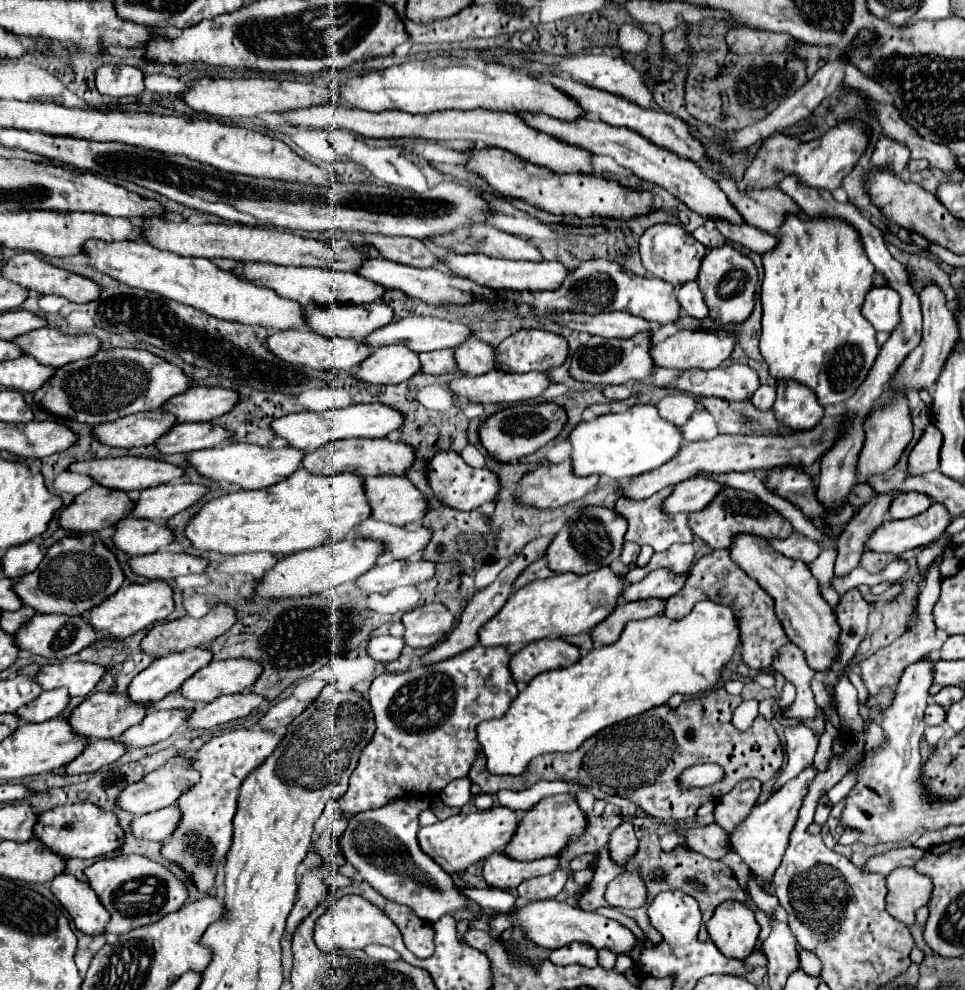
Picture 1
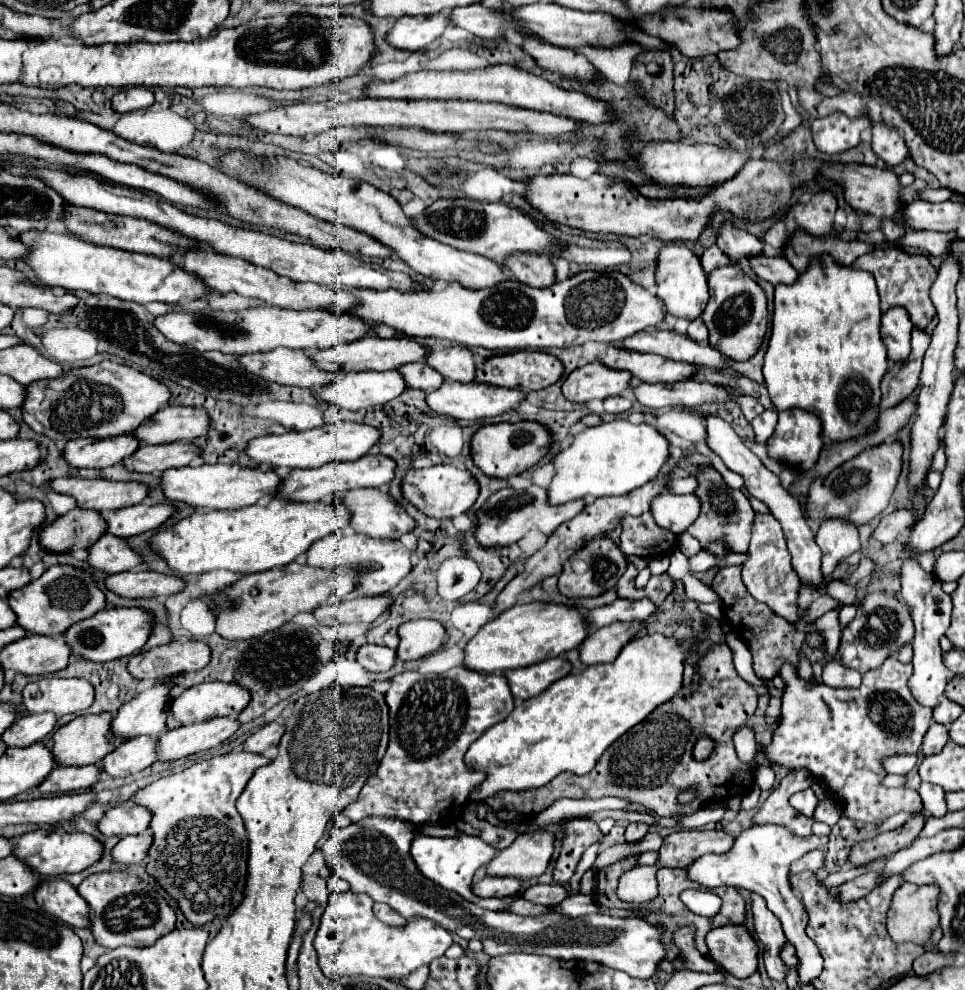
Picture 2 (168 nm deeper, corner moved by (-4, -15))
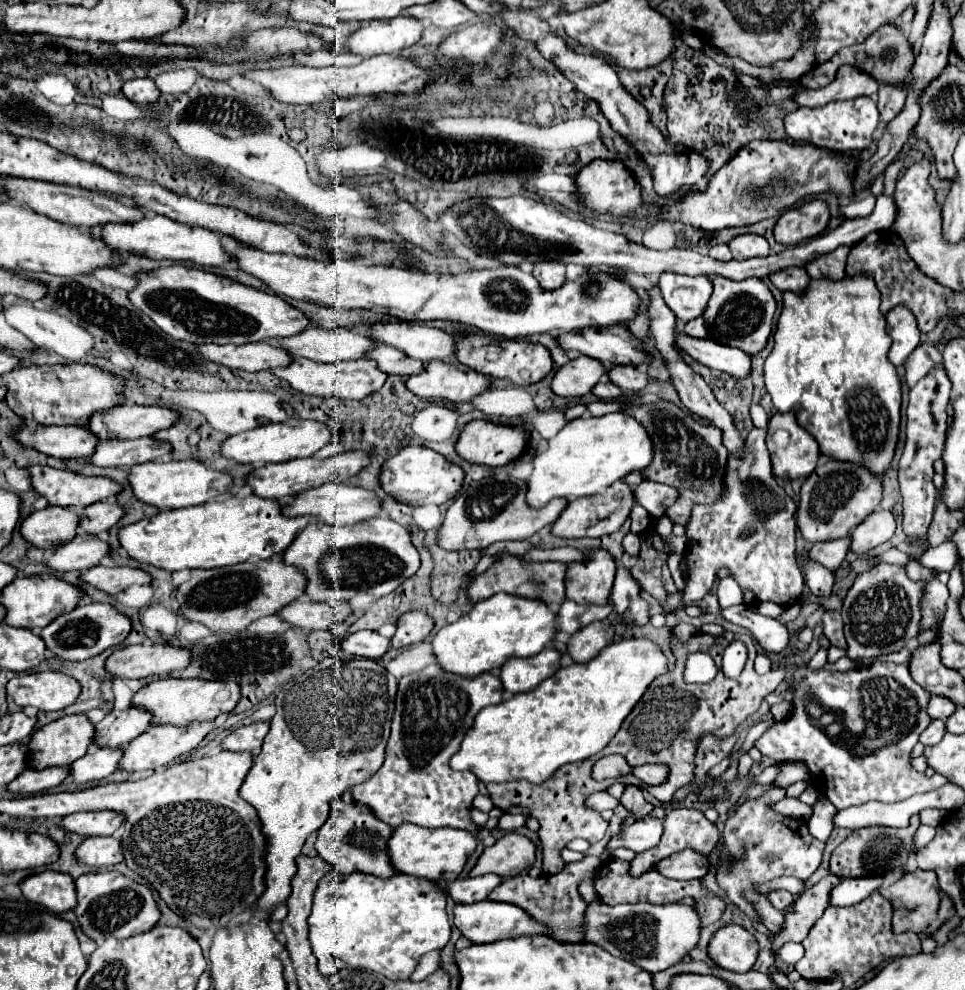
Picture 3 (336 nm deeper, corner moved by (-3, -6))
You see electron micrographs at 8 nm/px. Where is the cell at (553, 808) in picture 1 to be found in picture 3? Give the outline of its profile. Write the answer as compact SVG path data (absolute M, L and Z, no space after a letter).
M509 832L503 838L499 838L493 846L483 850L469 876L481 876L491 872L501 878L511 878L515 874L529 870L533 860L535 844L521 834Z

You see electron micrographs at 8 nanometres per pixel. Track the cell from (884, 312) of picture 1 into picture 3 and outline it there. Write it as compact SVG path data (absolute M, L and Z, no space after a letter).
M895 306L895 310L887 314L887 334L893 340L887 356L899 368L919 344L921 332L915 316L905 306Z

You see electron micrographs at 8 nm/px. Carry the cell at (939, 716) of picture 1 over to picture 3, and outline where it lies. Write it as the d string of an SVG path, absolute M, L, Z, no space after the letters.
M931 720L927 730L921 734L921 744L933 746L943 738L943 734L945 734L945 724L941 720Z

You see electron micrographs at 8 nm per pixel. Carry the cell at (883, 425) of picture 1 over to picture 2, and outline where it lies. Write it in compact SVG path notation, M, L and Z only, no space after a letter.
M898 439L892 441L890 445L880 443L876 447L864 449L858 457L836 467L830 475L814 479L808 491L808 507L806 507L808 515L816 521L836 517L836 519L846 519L854 525L872 521L876 515L880 515L886 509L888 499L898 483L902 471L902 453L904 447Z

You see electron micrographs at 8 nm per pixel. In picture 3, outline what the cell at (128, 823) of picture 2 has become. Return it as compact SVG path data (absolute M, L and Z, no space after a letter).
M77 812L65 816L57 824L65 832L73 832L79 836L113 836L123 826L123 818L115 812Z

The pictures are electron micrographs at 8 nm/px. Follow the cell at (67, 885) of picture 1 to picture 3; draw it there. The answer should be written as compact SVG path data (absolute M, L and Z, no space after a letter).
M45 870L41 874L33 874L19 884L23 896L29 902L45 906L49 912L61 914L65 910L73 910L77 904L75 884L69 874Z

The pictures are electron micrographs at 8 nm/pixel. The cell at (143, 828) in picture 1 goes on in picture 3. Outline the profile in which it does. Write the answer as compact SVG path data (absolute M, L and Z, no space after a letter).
M97 836L97 838L85 838L77 846L75 858L79 858L81 864L91 868L107 868L119 864L123 860L123 852L119 850L117 836Z

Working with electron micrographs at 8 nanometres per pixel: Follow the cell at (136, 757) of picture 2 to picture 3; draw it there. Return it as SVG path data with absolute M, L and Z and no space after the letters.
M89 748L87 754L79 760L75 760L69 766L69 778L73 780L73 784L85 784L85 782L95 782L95 780L103 780L109 774L113 774L119 766L119 758L121 758L123 750L95 750Z

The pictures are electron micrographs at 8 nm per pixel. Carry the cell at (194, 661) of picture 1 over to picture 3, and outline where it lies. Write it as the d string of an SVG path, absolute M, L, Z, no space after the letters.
M133 706L125 710L111 710L97 726L93 744L103 748L123 748L133 738L143 734L151 722L151 714L145 710L135 710Z

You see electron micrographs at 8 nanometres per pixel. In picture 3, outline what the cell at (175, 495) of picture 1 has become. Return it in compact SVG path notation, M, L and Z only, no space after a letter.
M97 502L97 504L83 508L83 512L79 514L79 528L87 534L99 536L99 534L107 532L111 526L115 526L123 514L125 512L115 502L111 502L111 504L109 502Z

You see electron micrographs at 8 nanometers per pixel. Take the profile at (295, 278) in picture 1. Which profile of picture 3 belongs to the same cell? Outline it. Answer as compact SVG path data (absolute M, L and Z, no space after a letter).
M149 214L139 222L127 222L127 224L99 224L89 228L91 236L103 240L111 250L119 254L137 254L147 256L151 260L191 260L201 266L221 266L221 262L231 260L227 252L221 246L219 234L211 232L207 228L191 228L187 224L181 224L177 220L171 220L163 214Z

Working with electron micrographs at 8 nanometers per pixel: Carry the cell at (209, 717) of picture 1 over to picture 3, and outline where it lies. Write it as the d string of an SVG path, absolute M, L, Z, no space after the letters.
M193 722L191 726L179 728L179 726L151 726L141 736L131 740L123 748L123 758L119 762L119 770L125 772L155 772L163 766L167 766L171 760L175 760L181 754L191 752L197 748L197 744L215 728L215 722Z

